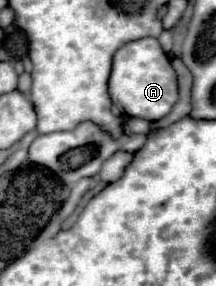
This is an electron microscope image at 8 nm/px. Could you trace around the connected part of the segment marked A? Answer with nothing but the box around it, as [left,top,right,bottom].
[110,38,178,120]

